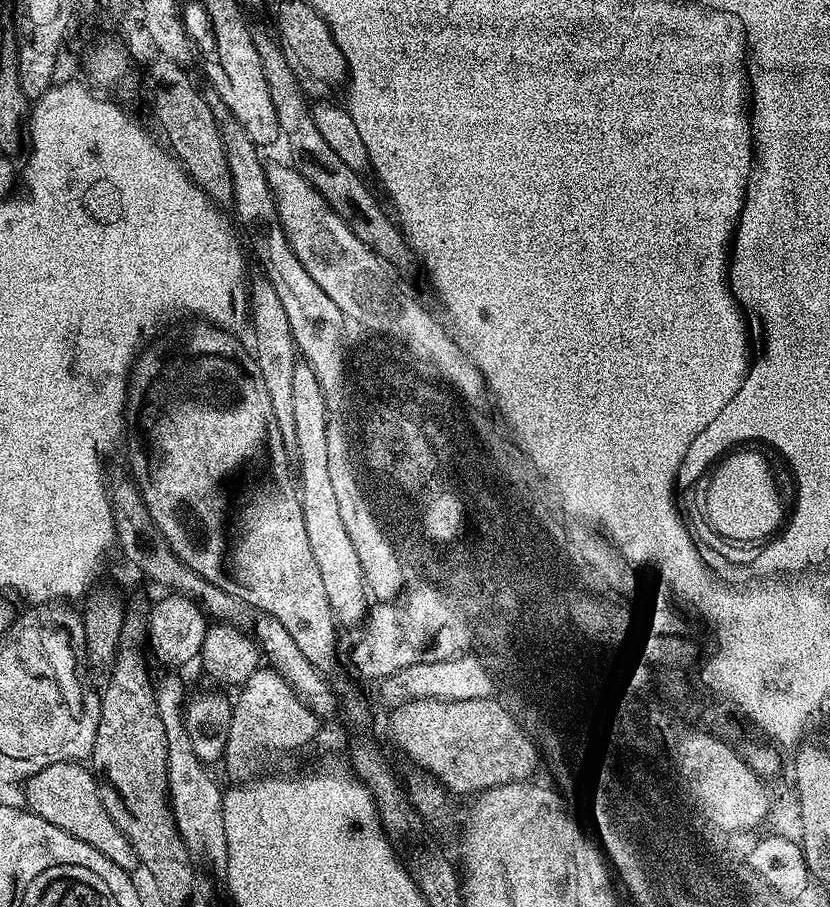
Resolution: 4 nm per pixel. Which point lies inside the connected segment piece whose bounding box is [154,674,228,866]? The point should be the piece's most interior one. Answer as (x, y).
(197, 802)

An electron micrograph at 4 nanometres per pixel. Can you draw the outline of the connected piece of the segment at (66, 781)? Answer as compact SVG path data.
M74 760L54 762L28 777L23 788L23 803L27 811L58 826L58 830L66 830L66 834L94 846L98 854L106 854L106 858L119 868L132 870L132 867L137 867L134 846L130 846L126 834L122 834L122 830L114 826L110 814L106 814L96 787L96 777L83 763Z

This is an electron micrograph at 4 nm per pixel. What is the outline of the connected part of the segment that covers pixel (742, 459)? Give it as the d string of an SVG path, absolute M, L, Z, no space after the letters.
M732 450L727 453L707 473L706 481L708 485L704 488L704 497L700 504L704 507L704 512L708 515L707 523L711 531L721 537L729 536L732 540L760 540L771 537L785 523L786 508L780 501L780 488L776 485L776 476L772 473L772 464L760 452L748 452L752 450Z

